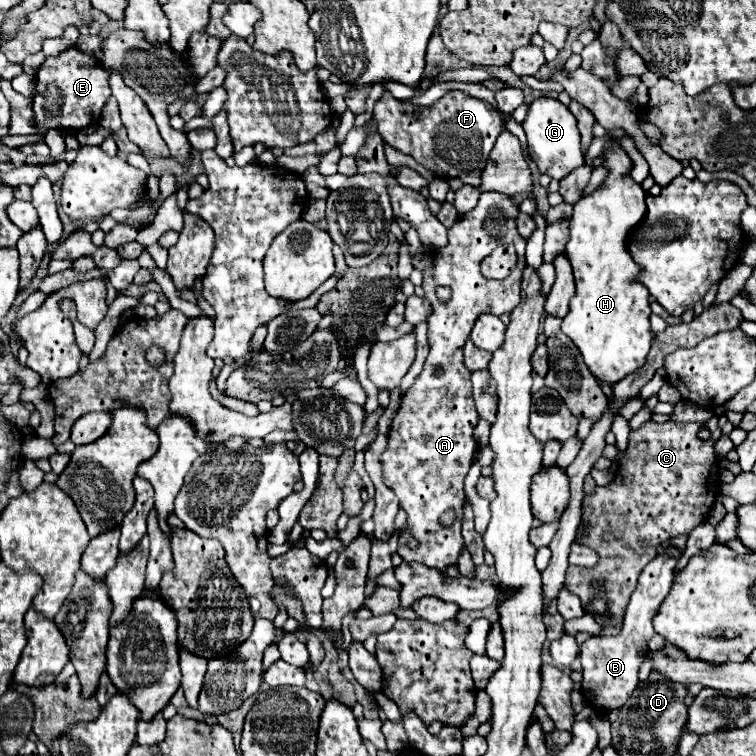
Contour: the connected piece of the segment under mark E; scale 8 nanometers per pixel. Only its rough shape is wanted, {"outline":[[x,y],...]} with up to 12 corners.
{"outline":[[75,46],[37,70],[43,130],[99,122],[109,72]]}

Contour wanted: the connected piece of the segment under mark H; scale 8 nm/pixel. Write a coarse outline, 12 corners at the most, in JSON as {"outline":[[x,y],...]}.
{"outline":[[617,138],[575,202],[563,332],[615,384],[645,364],[649,292],[627,252],[645,192]]}

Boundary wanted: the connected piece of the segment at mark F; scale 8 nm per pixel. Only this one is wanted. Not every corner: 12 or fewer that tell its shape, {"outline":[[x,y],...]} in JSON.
{"outline":[[385,90],[381,138],[441,178],[479,176],[495,108],[461,90],[415,106]]}

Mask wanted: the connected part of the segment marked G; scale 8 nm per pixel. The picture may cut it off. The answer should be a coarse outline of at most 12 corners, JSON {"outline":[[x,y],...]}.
{"outline":[[557,98],[529,104],[521,126],[541,174],[585,164],[575,118]]}

